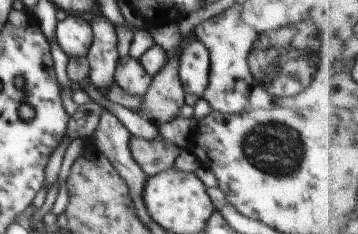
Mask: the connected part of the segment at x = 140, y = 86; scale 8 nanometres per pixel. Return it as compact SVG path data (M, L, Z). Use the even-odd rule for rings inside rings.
M125 55L119 57L114 80L129 96L143 96L149 90L152 76L149 76L139 59Z

